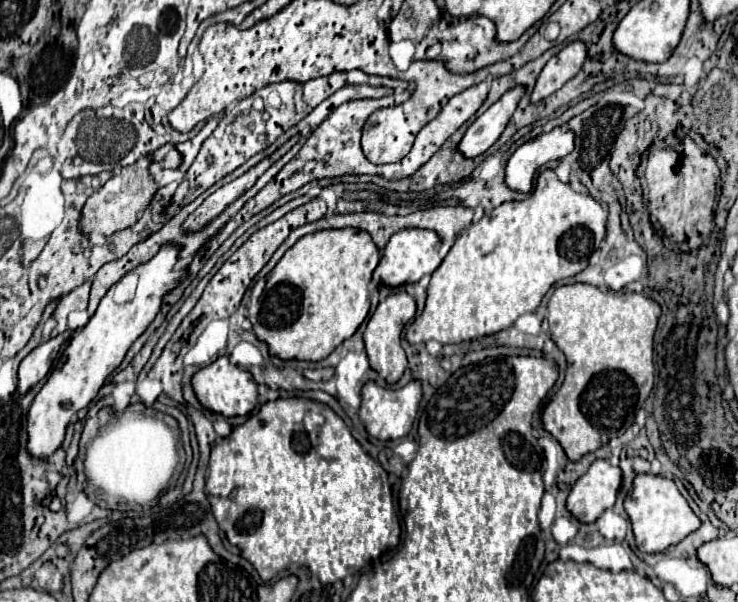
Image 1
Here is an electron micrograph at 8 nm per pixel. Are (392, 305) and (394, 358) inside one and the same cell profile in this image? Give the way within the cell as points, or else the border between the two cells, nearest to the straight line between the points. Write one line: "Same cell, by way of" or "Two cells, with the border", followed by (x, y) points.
Same cell, by way of (391, 331)

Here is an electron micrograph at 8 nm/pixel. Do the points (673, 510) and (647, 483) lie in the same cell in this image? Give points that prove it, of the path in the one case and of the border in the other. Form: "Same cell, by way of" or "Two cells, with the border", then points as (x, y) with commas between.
Same cell, by way of (658, 499)

